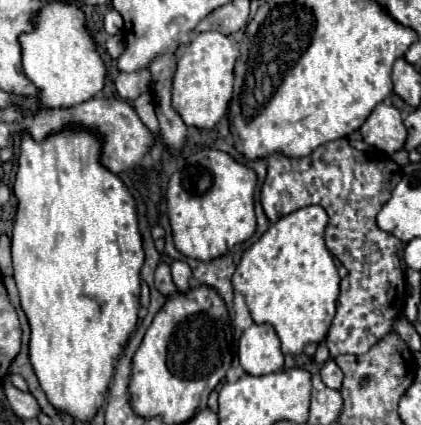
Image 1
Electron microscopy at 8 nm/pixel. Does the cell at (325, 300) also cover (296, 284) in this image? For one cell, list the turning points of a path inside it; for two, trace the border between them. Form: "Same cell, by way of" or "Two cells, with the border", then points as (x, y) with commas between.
Same cell, by way of (313, 291)

